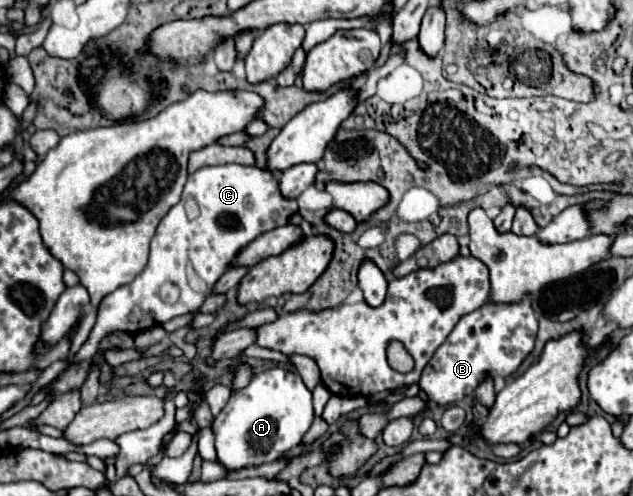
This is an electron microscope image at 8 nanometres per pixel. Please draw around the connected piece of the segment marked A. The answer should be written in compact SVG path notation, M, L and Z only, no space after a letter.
M270 368L256 374L244 390L230 396L226 408L214 418L212 430L216 434L218 460L232 470L274 462L286 450L300 444L312 420L312 392L302 378L284 368Z

